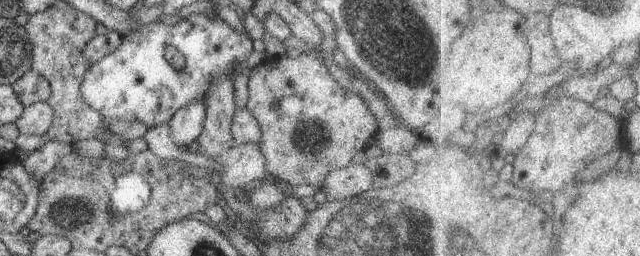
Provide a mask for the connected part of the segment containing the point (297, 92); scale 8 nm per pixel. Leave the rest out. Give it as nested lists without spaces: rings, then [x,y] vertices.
[[[303,51],[297,58],[283,55],[266,59],[252,68],[246,108],[257,120],[262,133],[259,146],[266,159],[268,177],[274,178],[278,183],[286,183],[291,187],[307,185],[322,188],[332,171],[348,168],[353,164],[353,157],[363,151],[380,131],[369,104],[360,95],[349,90],[349,87],[340,86],[328,71],[327,65],[320,55]]]

